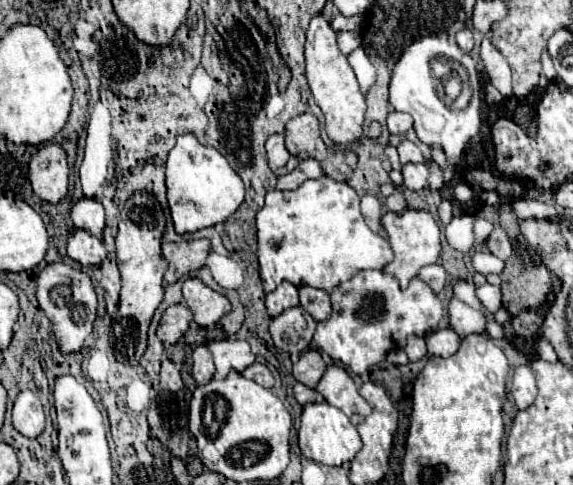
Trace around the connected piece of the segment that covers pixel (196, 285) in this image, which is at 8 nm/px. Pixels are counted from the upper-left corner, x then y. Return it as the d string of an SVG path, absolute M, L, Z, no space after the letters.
M195 277L185 279L183 283L183 299L193 313L193 319L201 327L215 325L223 315L231 311L231 303L225 295L213 291L205 283Z

